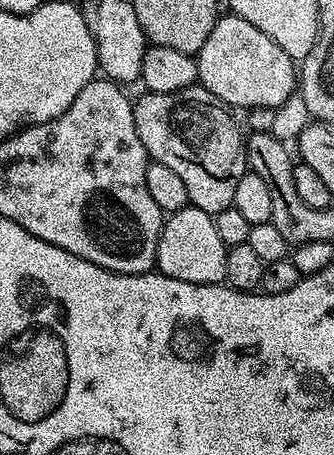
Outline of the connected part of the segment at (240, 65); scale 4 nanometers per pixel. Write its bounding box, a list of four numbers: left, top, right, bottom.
[196,17,296,109]

